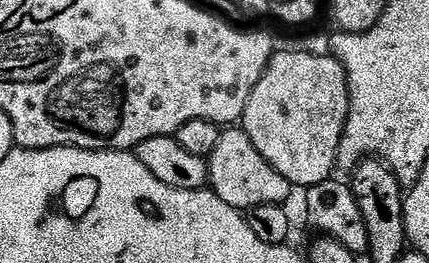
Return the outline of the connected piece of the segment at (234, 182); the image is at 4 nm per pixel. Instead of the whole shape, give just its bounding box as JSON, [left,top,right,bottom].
[208,129,292,213]

